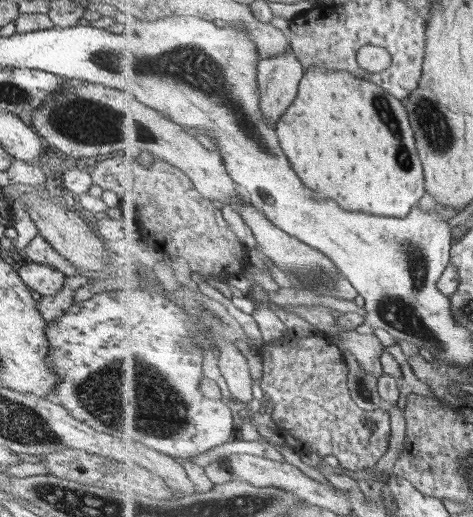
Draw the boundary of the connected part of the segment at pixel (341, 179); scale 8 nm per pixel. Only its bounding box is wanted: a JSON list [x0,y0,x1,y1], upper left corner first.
[275,66,427,218]

